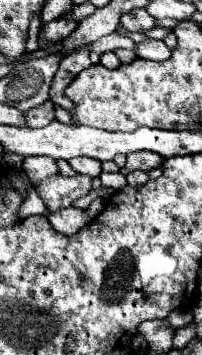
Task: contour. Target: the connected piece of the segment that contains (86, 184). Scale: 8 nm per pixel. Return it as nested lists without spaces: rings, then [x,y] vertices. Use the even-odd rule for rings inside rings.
[[[54,175],[42,181],[36,189],[42,195],[48,211],[58,211],[70,207],[82,195],[88,195],[92,191],[92,179],[86,175],[76,175],[76,177]]]

